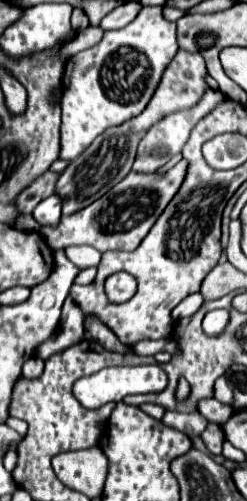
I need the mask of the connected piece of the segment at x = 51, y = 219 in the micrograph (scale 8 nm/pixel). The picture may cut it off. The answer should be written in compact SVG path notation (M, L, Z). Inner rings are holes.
M56 194L44 198L36 208L34 208L32 215L37 222L43 226L56 226L62 215L62 202L60 198L56 198Z

